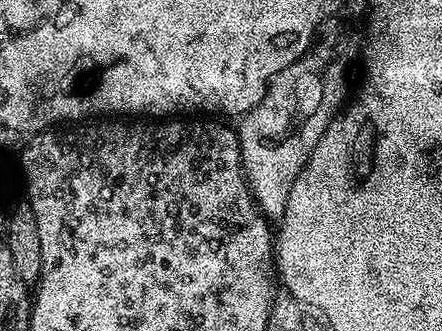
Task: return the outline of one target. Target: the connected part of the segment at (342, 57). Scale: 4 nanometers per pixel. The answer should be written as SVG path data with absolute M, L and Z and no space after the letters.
M326 29L318 34L317 40L302 57L271 78L261 103L249 110L237 125L239 160L247 188L259 212L267 219L282 218L297 175L301 175L313 147L317 147L331 118L344 104L347 68L354 57L356 60L357 45L341 30Z

